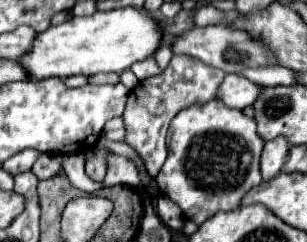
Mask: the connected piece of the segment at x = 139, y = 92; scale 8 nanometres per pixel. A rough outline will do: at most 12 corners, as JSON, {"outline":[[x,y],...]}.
{"outline":[[172,56],[128,96],[124,140],[156,176],[170,120],[216,96],[224,72]]}

